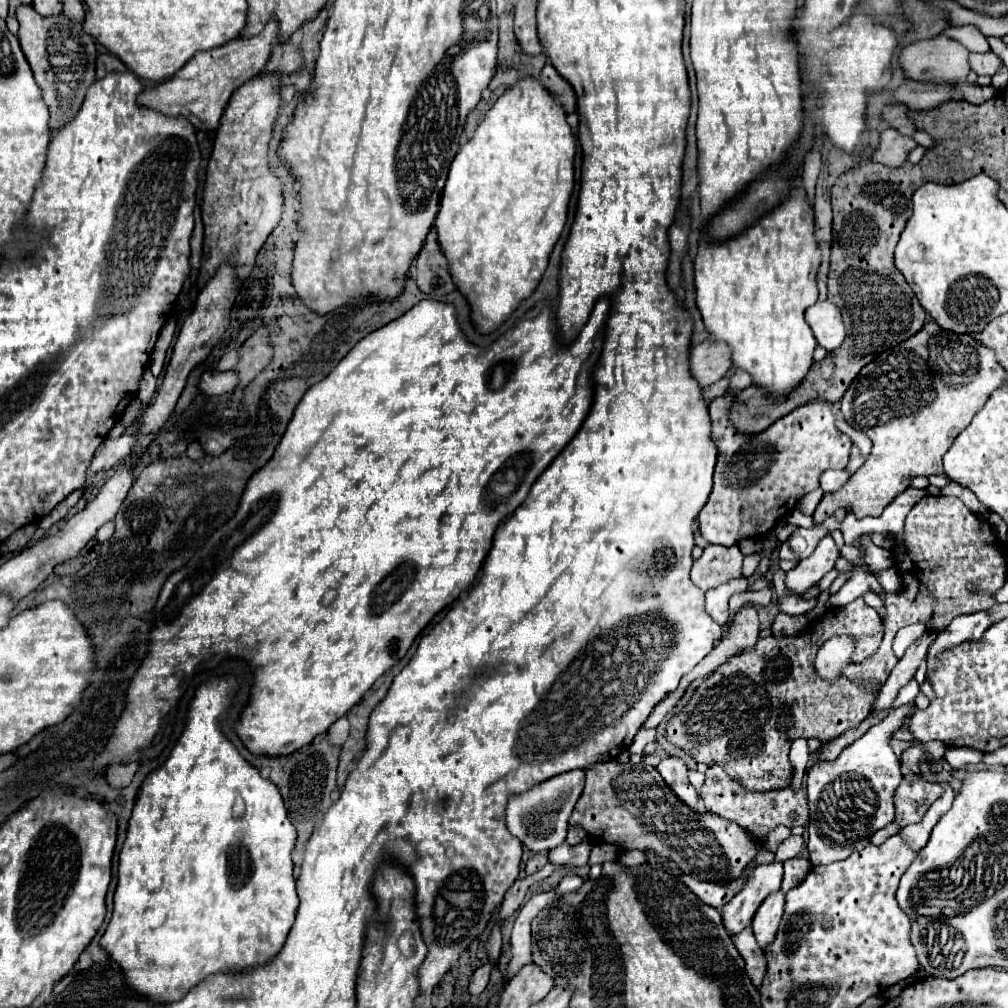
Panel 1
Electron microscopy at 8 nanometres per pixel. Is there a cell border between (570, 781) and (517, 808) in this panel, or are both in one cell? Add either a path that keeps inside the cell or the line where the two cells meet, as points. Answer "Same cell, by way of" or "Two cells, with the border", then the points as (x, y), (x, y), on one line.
Same cell, by way of (548, 808)

